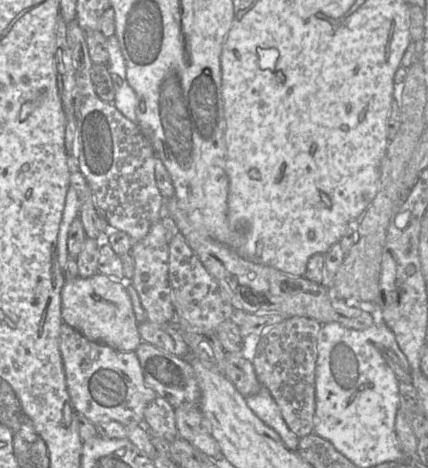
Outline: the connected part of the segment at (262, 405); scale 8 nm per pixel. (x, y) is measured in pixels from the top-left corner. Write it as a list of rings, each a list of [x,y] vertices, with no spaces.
[[[262,386],[261,390],[246,397],[246,403],[253,413],[267,426],[279,434],[284,445],[292,452],[297,452],[299,438],[284,421],[281,411],[269,390]]]

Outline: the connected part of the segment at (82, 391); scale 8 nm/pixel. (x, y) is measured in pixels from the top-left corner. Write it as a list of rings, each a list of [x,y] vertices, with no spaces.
[[[63,322],[60,330],[60,353],[67,392],[78,414],[82,414],[93,424],[143,424],[146,407],[158,395],[145,383],[135,352],[121,352],[90,341]]]

